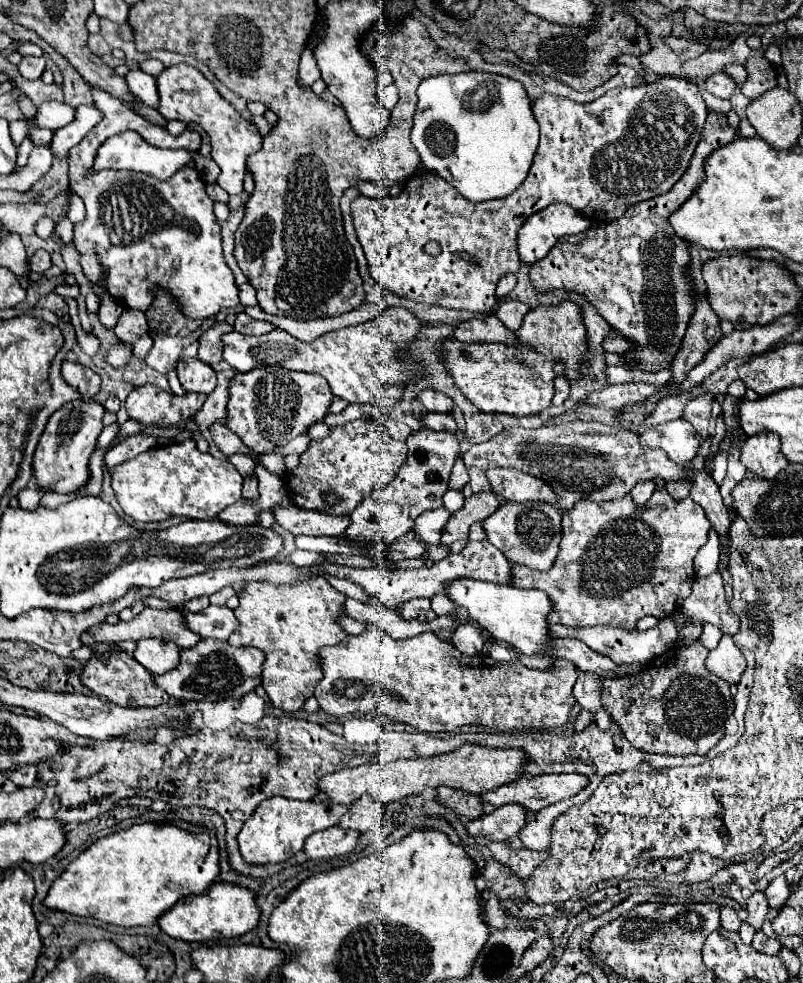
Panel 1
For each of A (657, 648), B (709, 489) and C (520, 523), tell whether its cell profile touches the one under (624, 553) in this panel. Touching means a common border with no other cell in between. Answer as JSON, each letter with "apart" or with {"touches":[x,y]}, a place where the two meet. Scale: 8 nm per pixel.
{"A":{"touches":[592,626]},"B":{"touches":[701,508]},"C":{"touches":[555,555]}}

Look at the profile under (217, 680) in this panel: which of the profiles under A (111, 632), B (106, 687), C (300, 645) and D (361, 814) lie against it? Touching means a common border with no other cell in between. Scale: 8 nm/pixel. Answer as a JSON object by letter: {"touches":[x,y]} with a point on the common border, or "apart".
{"A":{"touches":[193,645]},"B":{"touches":[162,688]},"C":{"touches":[251,647]},"D":"apart"}

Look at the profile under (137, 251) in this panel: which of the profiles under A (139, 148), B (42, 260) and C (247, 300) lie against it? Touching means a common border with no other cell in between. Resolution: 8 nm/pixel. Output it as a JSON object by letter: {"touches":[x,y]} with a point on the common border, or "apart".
{"A":{"touches":[142,172]},"B":"apart","C":{"touches":[237,295]}}

